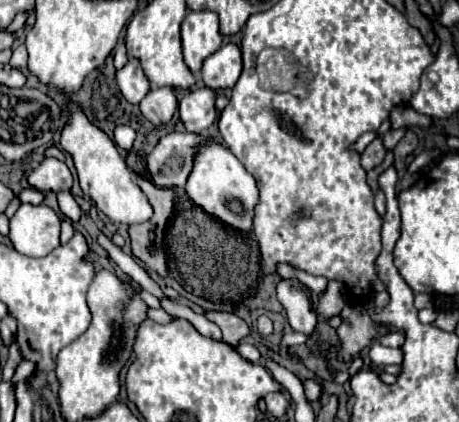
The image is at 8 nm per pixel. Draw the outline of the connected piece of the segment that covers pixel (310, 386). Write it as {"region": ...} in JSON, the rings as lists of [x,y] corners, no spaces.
{"region":[[[303,379],[303,387],[305,387],[307,401],[319,401],[319,397],[321,397],[321,385],[315,379]]]}

